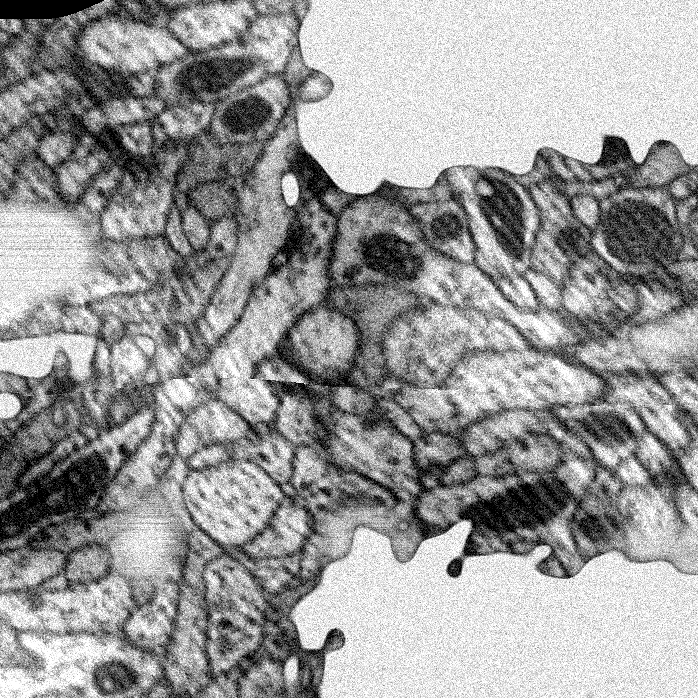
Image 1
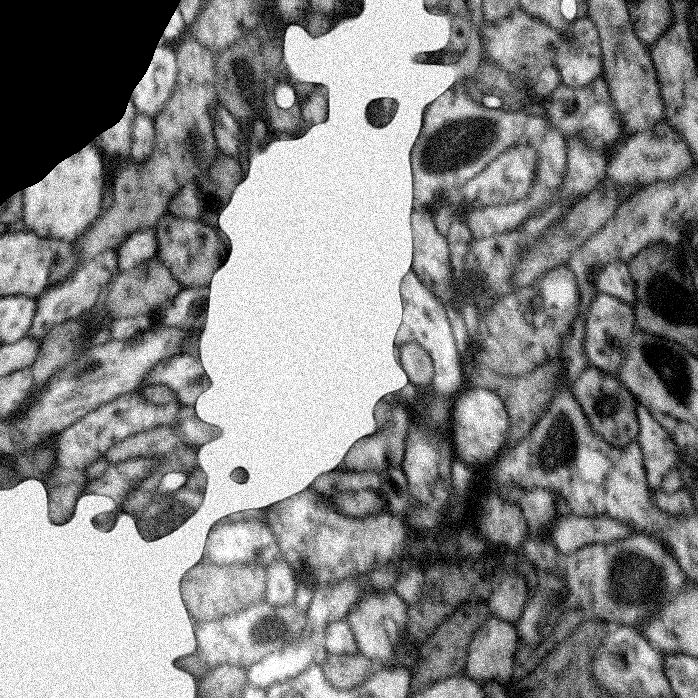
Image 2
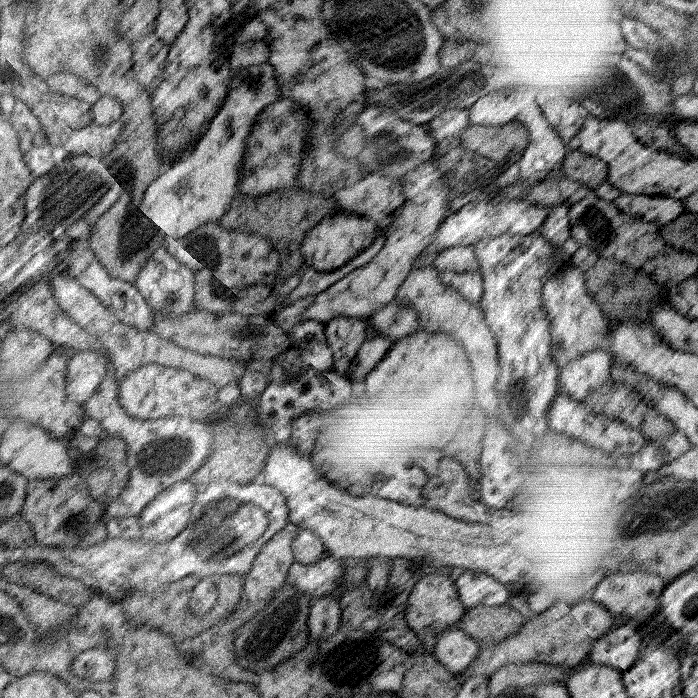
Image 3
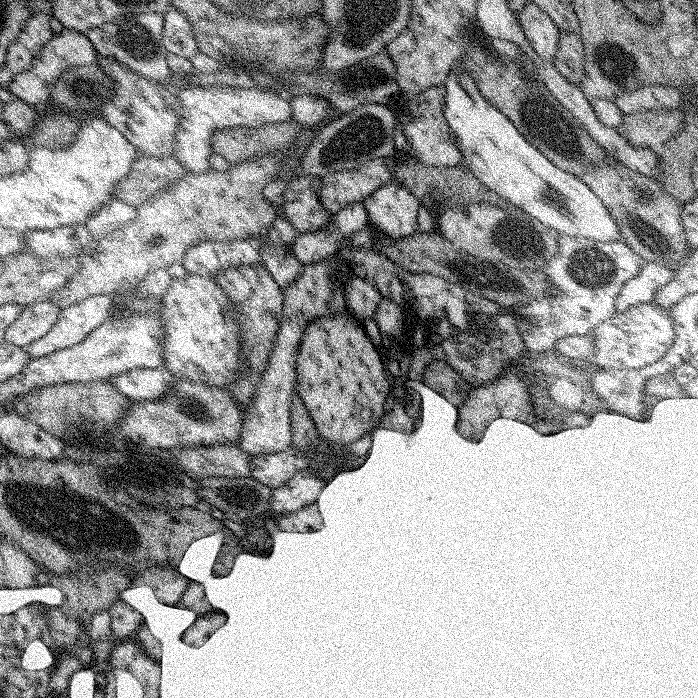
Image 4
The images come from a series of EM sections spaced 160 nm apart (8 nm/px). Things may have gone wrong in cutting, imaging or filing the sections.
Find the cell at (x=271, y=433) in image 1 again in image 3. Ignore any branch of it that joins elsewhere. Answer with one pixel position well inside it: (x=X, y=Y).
(x=373, y=351)

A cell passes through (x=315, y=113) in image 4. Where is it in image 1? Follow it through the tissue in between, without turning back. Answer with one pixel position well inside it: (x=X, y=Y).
(x=220, y=241)

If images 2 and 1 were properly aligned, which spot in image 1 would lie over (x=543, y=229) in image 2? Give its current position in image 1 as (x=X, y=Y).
(x=551, y=380)

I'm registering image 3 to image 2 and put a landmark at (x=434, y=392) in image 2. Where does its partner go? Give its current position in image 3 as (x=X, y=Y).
(x=352, y=296)

